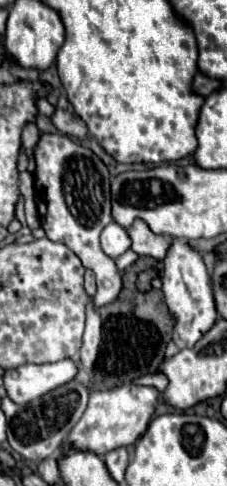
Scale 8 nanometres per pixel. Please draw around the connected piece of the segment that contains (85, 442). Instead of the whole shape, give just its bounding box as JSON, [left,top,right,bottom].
[65,385,159,457]

